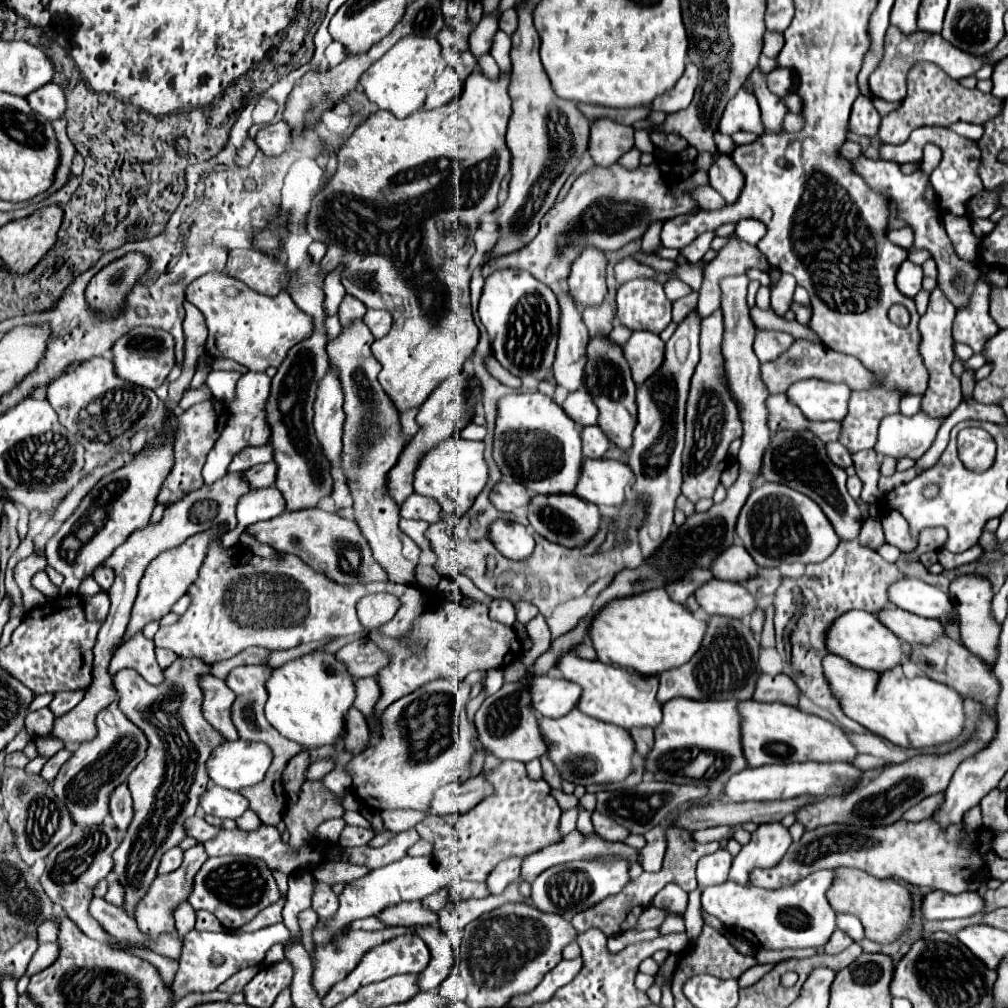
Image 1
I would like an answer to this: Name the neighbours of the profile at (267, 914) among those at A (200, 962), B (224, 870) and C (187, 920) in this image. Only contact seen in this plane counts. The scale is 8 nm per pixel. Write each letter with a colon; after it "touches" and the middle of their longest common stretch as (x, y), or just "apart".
A: touches (260, 928)
B: touches (260, 911)
C: apart

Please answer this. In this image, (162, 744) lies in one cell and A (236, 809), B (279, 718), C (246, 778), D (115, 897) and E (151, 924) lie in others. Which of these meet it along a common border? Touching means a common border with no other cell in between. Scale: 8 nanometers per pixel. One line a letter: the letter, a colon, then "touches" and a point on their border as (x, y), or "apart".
A: touches (201, 795)
B: apart
C: touches (209, 758)
D: touches (122, 887)
E: touches (143, 897)

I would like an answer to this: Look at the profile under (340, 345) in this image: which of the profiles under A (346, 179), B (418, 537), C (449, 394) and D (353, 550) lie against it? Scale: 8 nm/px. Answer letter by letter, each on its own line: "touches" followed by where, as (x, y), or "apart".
A: touches (379, 381)
B: touches (408, 536)
C: touches (386, 477)
D: touches (369, 547)

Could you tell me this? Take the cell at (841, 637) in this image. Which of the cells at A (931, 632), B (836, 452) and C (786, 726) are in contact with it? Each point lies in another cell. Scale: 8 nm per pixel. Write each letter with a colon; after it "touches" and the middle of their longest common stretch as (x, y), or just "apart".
A: touches (890, 630)
B: apart
C: apart

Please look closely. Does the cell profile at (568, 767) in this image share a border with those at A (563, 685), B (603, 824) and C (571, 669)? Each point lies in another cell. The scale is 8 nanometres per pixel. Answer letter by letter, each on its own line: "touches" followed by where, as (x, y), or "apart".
A: touches (560, 716)
B: apart
C: touches (601, 720)

